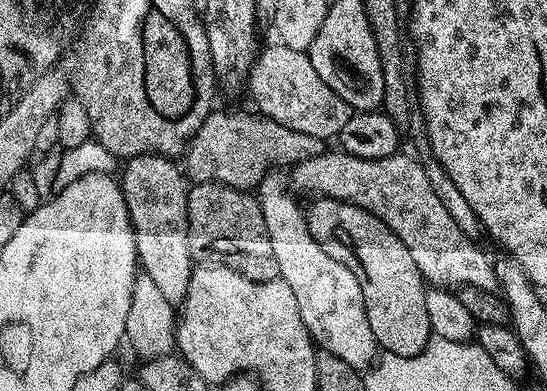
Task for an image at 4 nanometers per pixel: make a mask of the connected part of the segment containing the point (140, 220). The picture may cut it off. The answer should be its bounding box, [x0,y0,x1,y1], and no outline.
[121,155,193,305]

